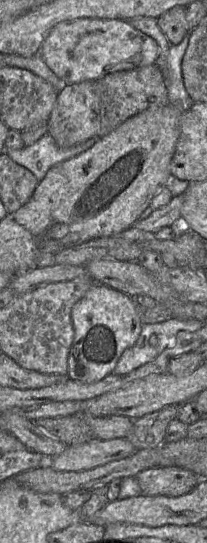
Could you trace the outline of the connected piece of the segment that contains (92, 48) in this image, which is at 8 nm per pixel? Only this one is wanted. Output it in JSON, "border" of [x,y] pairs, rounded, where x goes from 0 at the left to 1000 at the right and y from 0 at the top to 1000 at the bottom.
{"border":[[[377,33],[275,44],[208,76],[188,101],[319,155],[459,149],[531,134],[643,129],[754,118],[768,87],[754,76],[643,50],[623,39],[507,33]]]}

